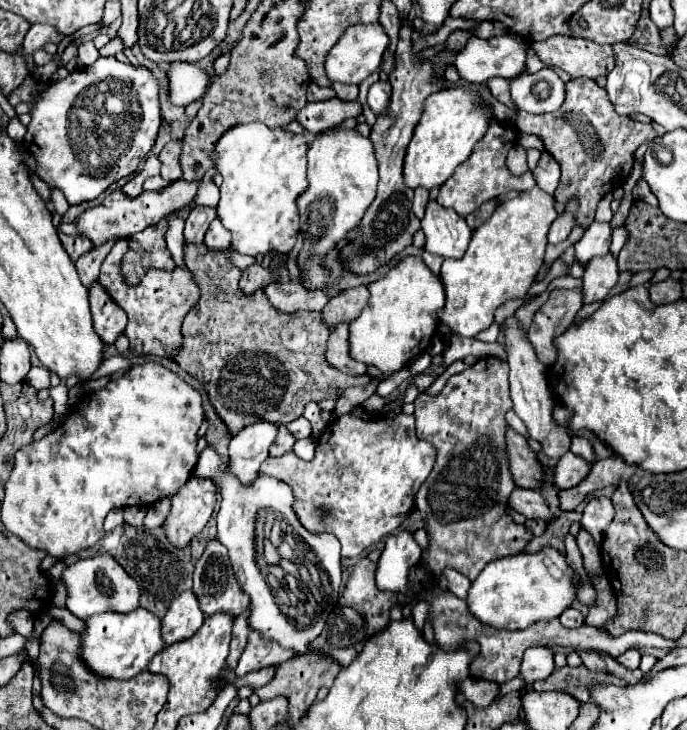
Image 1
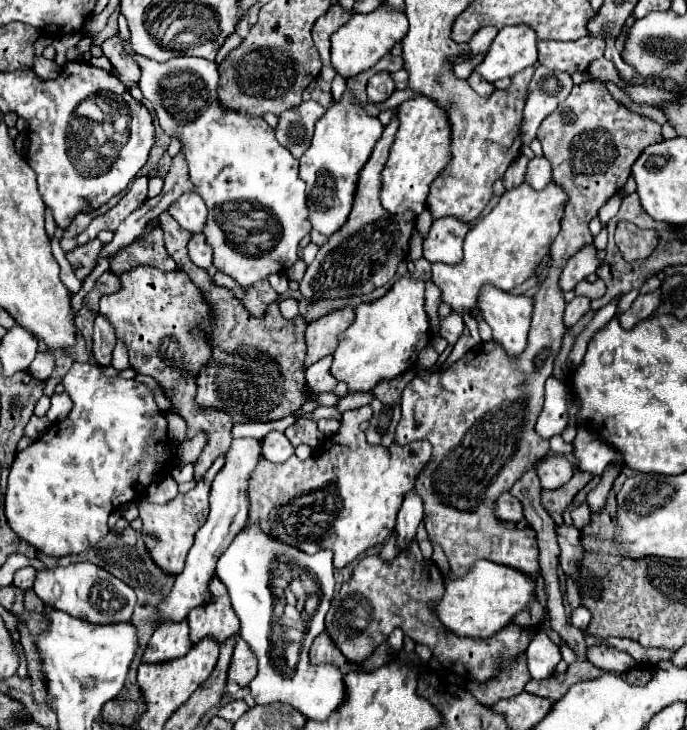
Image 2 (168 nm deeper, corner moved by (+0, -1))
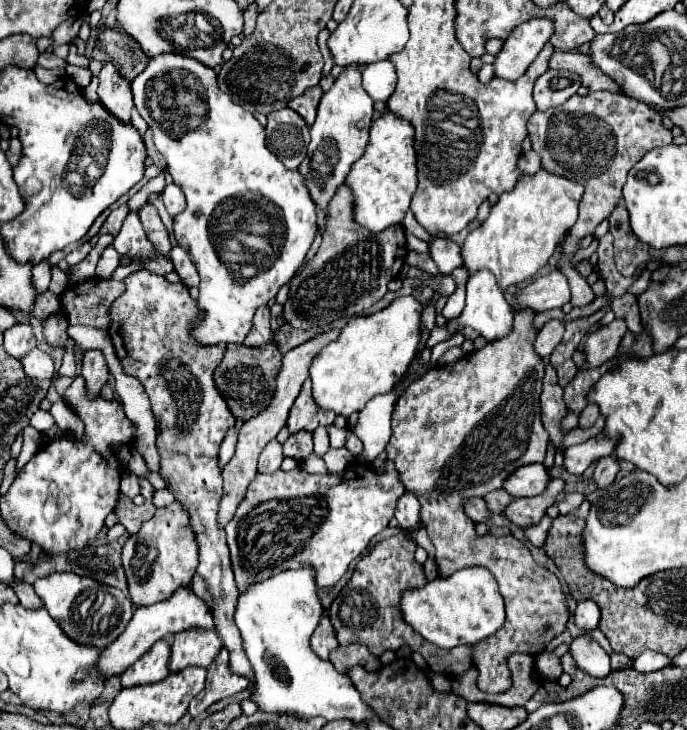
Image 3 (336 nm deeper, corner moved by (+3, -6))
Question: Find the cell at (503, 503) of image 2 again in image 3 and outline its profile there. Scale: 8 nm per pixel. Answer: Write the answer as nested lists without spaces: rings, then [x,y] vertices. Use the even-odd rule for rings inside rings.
[[[481,497],[469,499],[469,501],[465,503],[465,511],[467,511],[467,515],[469,515],[475,523],[483,523],[485,519],[491,517],[491,511],[487,509],[487,503],[485,503]]]

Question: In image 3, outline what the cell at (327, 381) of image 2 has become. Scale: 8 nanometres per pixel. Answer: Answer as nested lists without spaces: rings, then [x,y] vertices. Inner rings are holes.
[[[307,379],[301,387],[299,397],[295,399],[291,411],[289,411],[289,421],[287,427],[291,433],[297,433],[301,429],[307,431],[315,431],[319,425],[329,425],[335,421],[335,413],[333,411],[325,411],[321,407],[317,407],[315,399],[313,399],[313,389],[311,389],[311,379]]]

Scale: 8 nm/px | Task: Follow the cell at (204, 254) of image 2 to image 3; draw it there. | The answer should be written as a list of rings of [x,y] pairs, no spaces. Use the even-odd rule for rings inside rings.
[[[175,245],[173,251],[171,251],[171,261],[175,265],[175,271],[179,273],[179,277],[183,279],[183,283],[187,287],[197,287],[199,285],[199,273],[197,273],[187,249]]]

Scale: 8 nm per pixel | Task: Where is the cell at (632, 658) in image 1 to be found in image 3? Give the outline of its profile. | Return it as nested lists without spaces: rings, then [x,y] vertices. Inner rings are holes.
[[[581,635],[581,637],[573,639],[573,643],[569,647],[569,653],[571,653],[575,665],[591,677],[605,677],[605,675],[611,673],[609,655],[589,635]]]

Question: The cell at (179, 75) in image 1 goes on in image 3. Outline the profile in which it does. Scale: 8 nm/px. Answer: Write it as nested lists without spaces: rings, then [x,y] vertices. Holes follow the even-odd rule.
[[[173,53],[151,57],[149,63],[147,63],[147,67],[133,79],[133,99],[135,99],[137,111],[147,121],[147,125],[153,129],[155,147],[165,157],[167,171],[171,173],[175,185],[179,185],[181,191],[187,197],[187,209],[173,219],[173,229],[175,229],[177,243],[181,247],[189,249],[191,259],[193,259],[193,263],[195,263],[195,267],[199,271],[199,277],[201,277],[197,303],[205,311],[205,317],[203,317],[203,321],[195,323],[193,335],[195,335],[195,339],[199,339],[199,343],[205,343],[205,345],[213,345],[213,343],[243,343],[245,335],[251,329],[251,321],[253,321],[253,315],[255,315],[257,307],[267,305],[269,299],[273,299],[277,295],[279,287],[285,285],[295,275],[295,271],[299,269],[299,265],[303,263],[303,259],[305,259],[305,255],[307,255],[307,251],[309,251],[309,247],[311,247],[311,243],[315,239],[315,233],[317,233],[315,203],[311,203],[311,197],[307,195],[307,187],[303,187],[303,179],[299,179],[299,173],[297,171],[289,171],[267,149],[267,145],[265,145],[265,127],[249,111],[245,111],[243,107],[235,105],[225,93],[219,91],[219,87],[217,87],[217,75],[215,75],[215,71],[211,67],[207,67],[207,65],[203,65],[203,63],[199,63],[199,61],[191,59],[191,57],[173,55]],[[237,231],[243,231],[245,239],[267,239],[267,253],[263,253],[263,249],[257,249],[255,245],[239,245],[237,243]]]

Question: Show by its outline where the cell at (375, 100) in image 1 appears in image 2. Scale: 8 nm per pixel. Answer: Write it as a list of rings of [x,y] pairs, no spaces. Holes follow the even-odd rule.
[[[384,70],[384,72],[374,74],[374,76],[368,80],[366,92],[368,92],[368,100],[370,100],[370,102],[374,102],[374,104],[384,102],[384,100],[394,92],[394,80],[392,80],[390,72]]]

